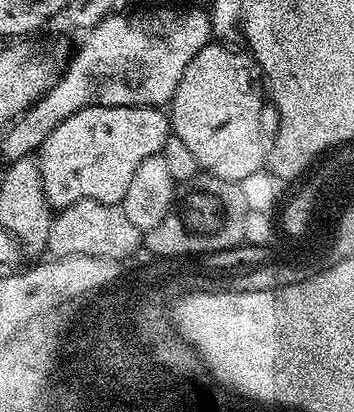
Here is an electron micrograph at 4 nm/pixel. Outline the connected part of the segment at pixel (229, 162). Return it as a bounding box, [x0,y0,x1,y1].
[170,41,266,184]

